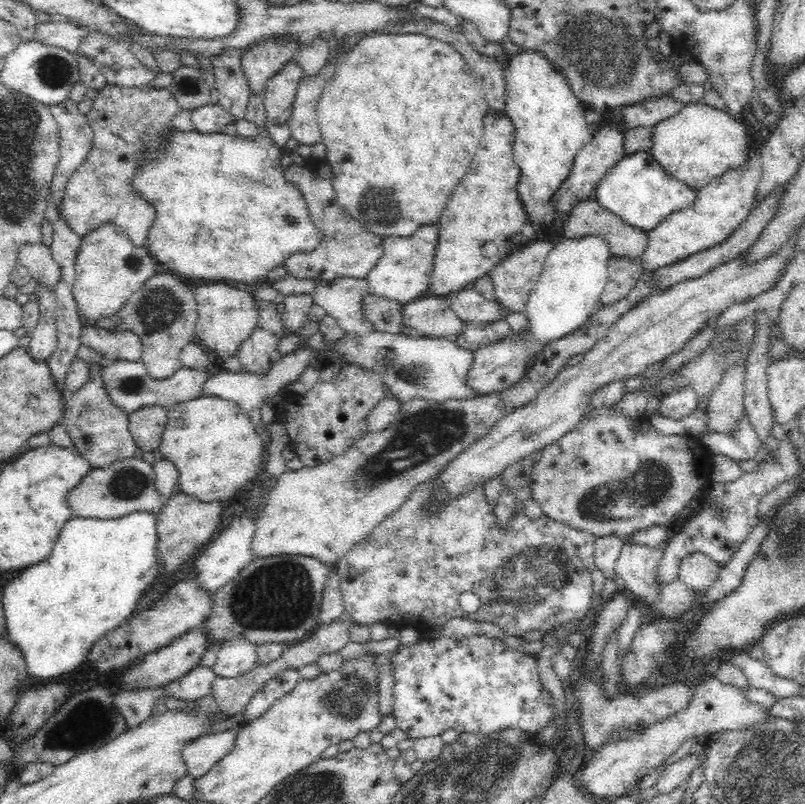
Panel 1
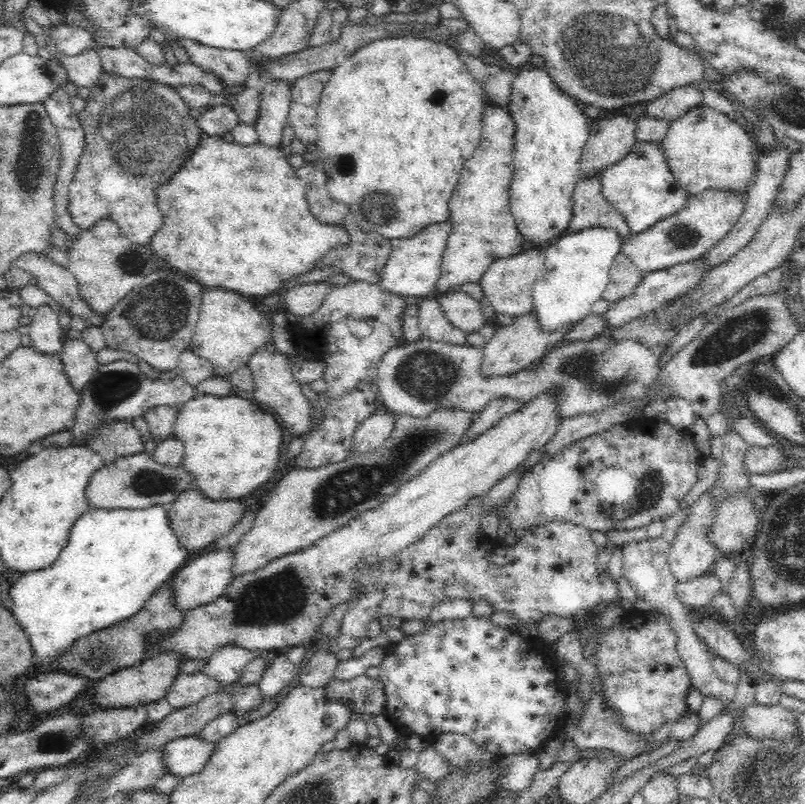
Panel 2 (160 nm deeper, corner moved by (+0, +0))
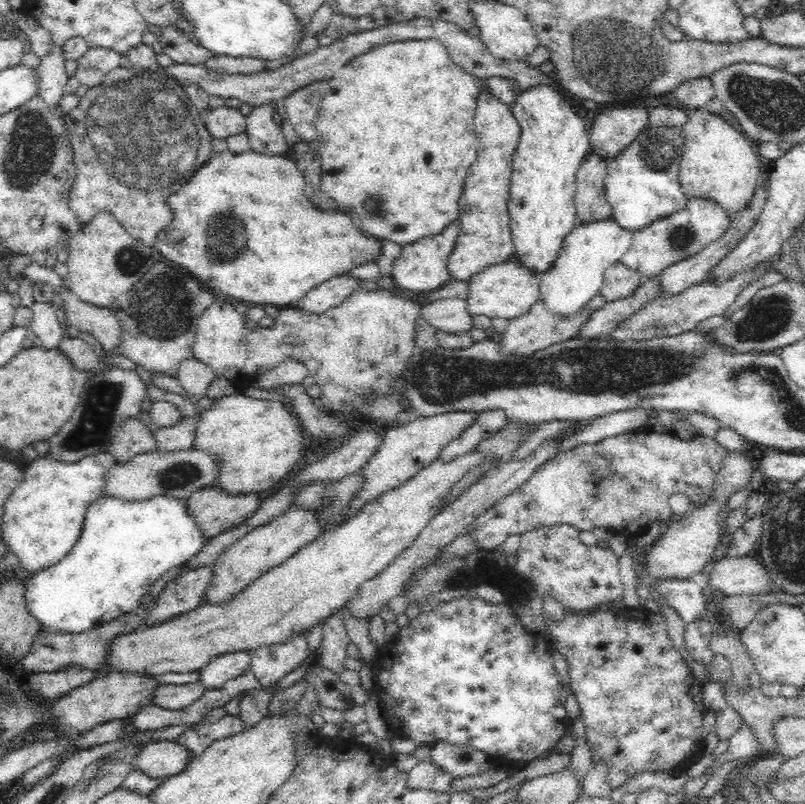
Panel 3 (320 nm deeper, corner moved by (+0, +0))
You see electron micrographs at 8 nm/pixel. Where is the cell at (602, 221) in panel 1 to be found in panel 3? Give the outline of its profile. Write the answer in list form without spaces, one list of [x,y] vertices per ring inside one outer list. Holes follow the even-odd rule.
[[[589,154],[578,168],[575,184],[577,226],[612,218],[612,207],[605,197],[606,160]]]

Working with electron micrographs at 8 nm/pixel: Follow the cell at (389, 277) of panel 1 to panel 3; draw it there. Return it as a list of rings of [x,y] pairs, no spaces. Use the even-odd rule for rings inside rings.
[[[455,220],[453,223],[446,225],[446,228],[436,236],[428,236],[422,240],[416,240],[412,244],[402,245],[400,256],[394,258],[392,262],[391,277],[393,278],[396,288],[410,290],[410,292],[424,292],[428,294],[430,291],[439,289],[446,283],[450,282],[450,275],[447,274],[446,261],[447,256],[458,240],[459,222]]]

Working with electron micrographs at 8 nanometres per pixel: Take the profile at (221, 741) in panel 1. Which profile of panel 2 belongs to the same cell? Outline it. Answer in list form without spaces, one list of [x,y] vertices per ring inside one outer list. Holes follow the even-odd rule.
[[[196,736],[171,740],[164,746],[164,763],[168,765],[168,772],[182,778],[200,772],[216,752],[216,744]]]

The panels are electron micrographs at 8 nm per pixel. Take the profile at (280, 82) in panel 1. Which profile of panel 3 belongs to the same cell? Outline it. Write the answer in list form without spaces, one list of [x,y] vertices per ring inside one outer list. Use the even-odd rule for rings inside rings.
[[[278,103],[254,106],[245,118],[252,151],[281,155],[289,147],[280,125],[273,121],[274,116],[278,116],[278,107]]]

